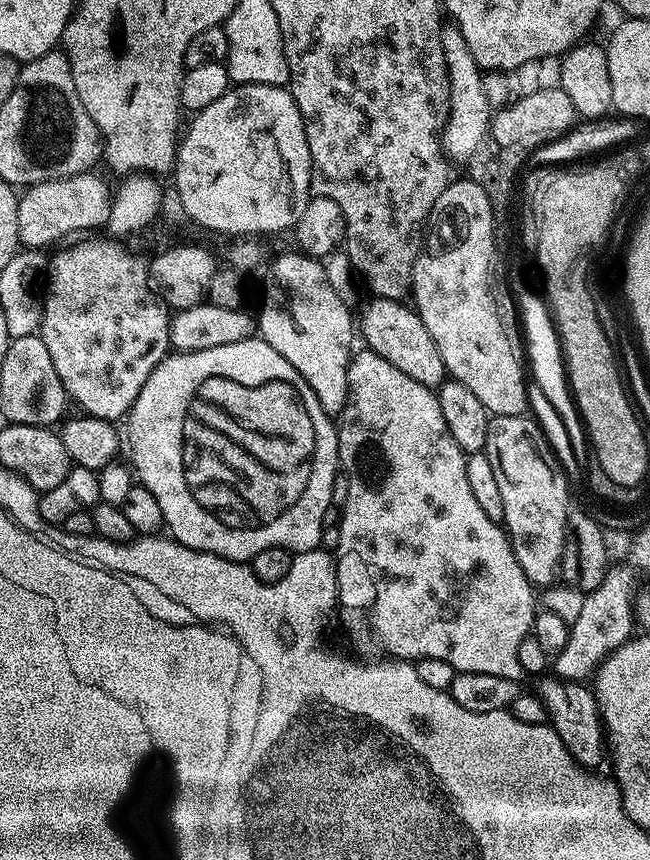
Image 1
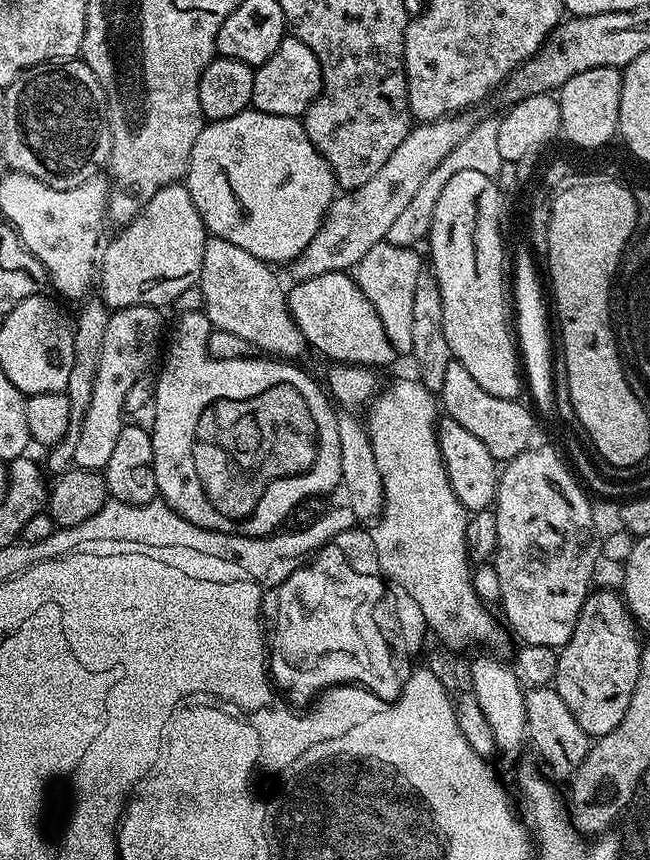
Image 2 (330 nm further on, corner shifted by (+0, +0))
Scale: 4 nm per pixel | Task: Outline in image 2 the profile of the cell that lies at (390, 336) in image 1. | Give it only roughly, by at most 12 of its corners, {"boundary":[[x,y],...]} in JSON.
{"boundary":[[348,272],[286,292],[329,361],[378,370],[397,359],[378,310]]}

